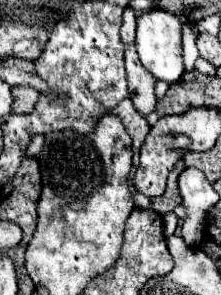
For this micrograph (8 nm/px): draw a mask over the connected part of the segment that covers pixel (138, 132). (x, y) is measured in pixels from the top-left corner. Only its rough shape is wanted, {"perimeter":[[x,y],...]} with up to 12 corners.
{"perimeter":[[130,98],[110,114],[118,114],[132,138],[136,152],[144,142],[150,124],[140,116]]}

